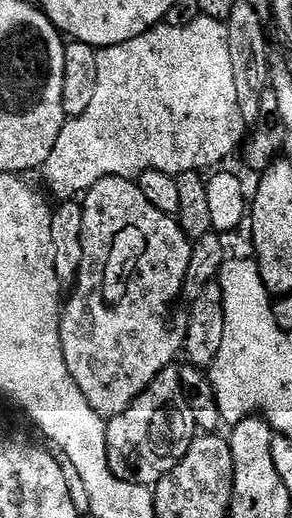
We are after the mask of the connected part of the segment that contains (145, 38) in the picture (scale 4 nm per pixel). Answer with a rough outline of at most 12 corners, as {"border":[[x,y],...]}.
{"border":[[226,23],[98,53],[50,195],[220,167],[246,141]]}

